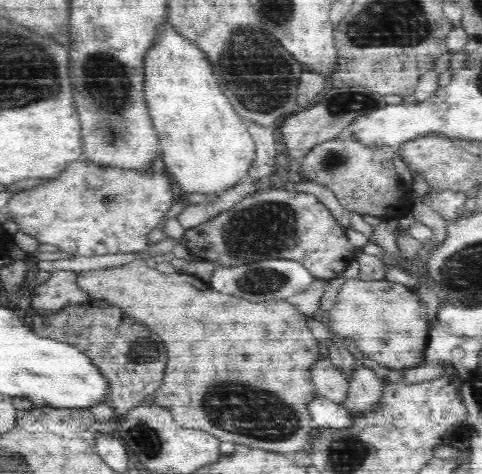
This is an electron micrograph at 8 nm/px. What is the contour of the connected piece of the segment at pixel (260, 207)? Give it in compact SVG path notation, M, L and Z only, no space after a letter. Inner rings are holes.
M281 189L258 191L256 194L244 197L230 210L186 229L181 240L195 259L208 261L217 269L227 269L268 259L290 259L303 264L315 278L332 279L342 276L346 267L357 258L356 249L346 238L346 229L338 225L326 205L310 193Z

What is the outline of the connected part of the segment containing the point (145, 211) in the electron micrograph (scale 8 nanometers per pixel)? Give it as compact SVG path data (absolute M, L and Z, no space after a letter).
M80 158L69 162L68 166L55 176L44 178L42 184L36 184L32 186L32 188L28 188L28 190L11 192L10 198L8 198L6 207L3 210L9 215L11 220L16 222L16 226L19 230L26 234L30 234L30 236L36 238L40 243L52 244L68 254L91 256L92 254L102 255L108 253L134 252L134 250L140 250L140 248L147 246L148 243L145 240L145 235L151 229L163 225L162 216L164 216L168 207L175 203L176 196L177 192L174 190L173 182L160 167L144 176L144 173L136 173L130 170L122 170L112 167L103 167L85 160L84 158Z

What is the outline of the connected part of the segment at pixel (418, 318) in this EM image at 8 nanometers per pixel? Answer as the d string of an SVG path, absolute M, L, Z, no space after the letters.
M347 279L338 290L336 304L328 312L330 320L327 325L341 339L352 340L360 351L382 367L392 370L412 369L427 360L427 346L430 323L427 320L426 300L420 297L410 286L384 280Z

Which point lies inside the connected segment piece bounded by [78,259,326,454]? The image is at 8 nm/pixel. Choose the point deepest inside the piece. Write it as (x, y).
(240, 371)

